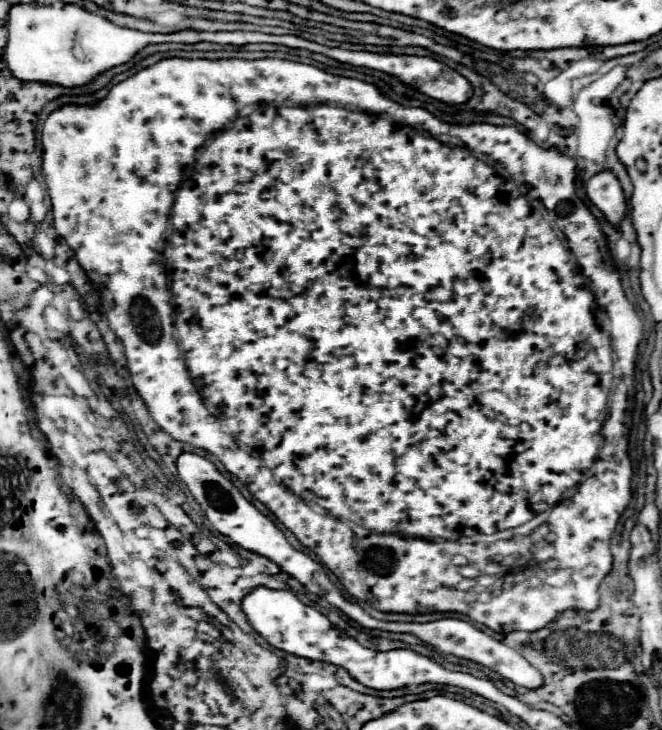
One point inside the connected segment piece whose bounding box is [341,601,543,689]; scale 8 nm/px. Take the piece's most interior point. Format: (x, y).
(454, 636)

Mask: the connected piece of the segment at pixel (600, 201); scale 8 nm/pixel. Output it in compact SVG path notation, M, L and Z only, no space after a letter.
M601 171L587 181L587 197L603 211L611 225L619 225L625 215L625 195L619 179L611 171Z

